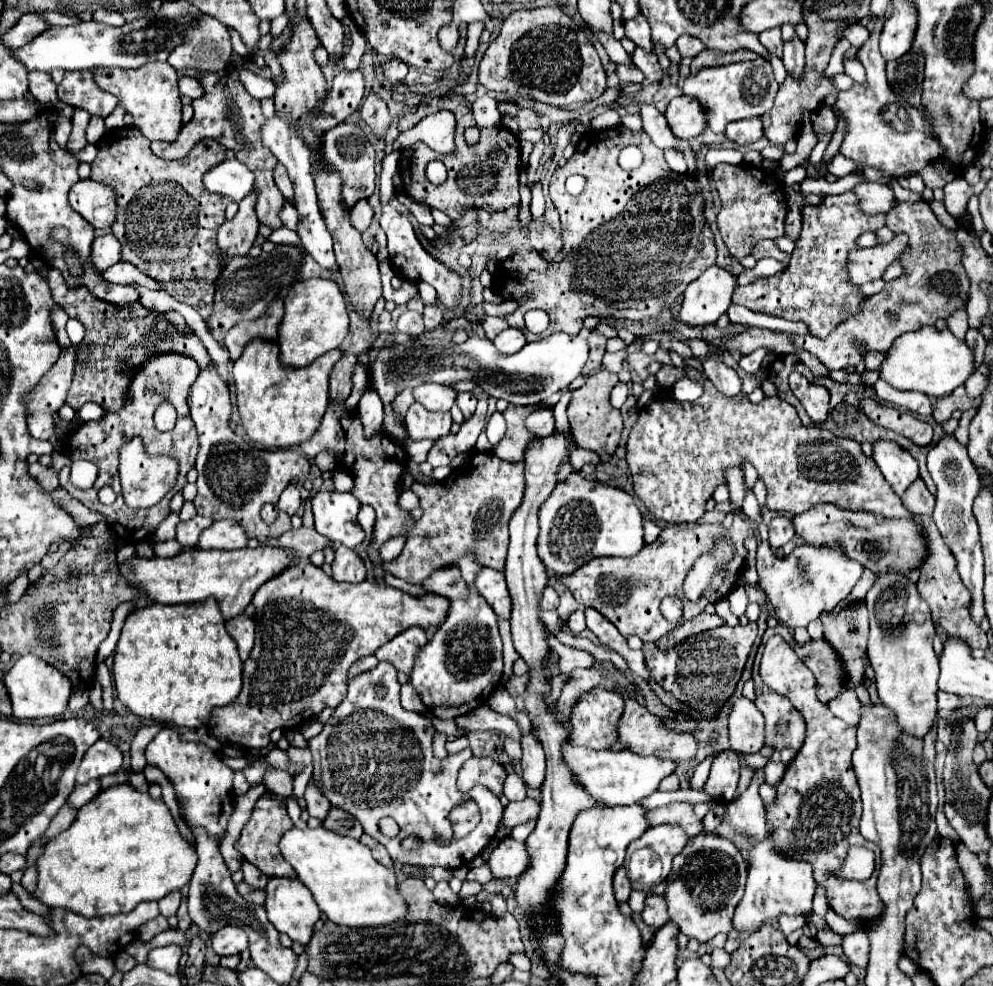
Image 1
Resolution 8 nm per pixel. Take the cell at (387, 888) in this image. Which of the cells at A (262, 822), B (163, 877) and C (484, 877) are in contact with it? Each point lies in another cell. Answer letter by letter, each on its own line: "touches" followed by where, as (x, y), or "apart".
A: touches (282, 855)
B: apart
C: apart

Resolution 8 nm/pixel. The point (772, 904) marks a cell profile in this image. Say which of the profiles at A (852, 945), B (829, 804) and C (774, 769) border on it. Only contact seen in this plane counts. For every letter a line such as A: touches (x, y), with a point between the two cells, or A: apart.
A: apart
B: touches (793, 858)
C: apart

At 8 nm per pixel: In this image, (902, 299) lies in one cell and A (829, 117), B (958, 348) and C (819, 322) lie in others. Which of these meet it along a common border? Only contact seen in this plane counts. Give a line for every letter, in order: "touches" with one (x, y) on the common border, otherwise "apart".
A: apart
B: touches (906, 333)
C: touches (839, 324)

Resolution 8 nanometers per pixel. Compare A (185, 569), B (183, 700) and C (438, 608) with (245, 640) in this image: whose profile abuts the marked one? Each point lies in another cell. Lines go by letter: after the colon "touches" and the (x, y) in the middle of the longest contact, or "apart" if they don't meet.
A: touches (234, 615)
B: touches (235, 642)
C: touches (255, 625)

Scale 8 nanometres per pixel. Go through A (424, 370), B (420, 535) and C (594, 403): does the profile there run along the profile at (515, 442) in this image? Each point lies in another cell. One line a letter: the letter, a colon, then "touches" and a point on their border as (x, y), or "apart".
A: touches (523, 405)
B: touches (505, 460)
C: apart

